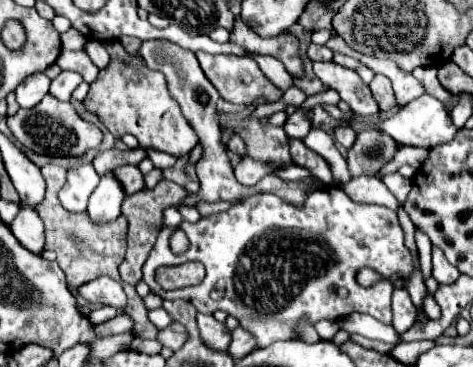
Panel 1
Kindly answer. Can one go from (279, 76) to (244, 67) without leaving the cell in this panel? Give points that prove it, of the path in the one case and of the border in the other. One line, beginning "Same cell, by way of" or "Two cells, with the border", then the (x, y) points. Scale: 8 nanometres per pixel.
Two cells, with the border (249, 57), (256, 60), (264, 76), (272, 84), (279, 87), (283, 93)

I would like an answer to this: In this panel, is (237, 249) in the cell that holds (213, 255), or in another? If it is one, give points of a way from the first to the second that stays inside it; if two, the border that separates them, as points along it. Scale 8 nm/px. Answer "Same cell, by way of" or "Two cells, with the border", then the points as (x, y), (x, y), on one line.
Same cell, by way of (225, 254)

